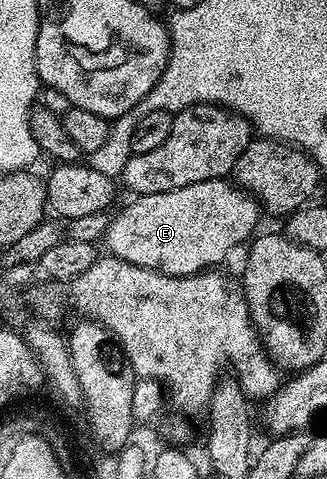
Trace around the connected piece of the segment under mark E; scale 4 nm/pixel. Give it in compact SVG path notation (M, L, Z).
M211 178L205 182L198 184L186 184L186 188L174 188L170 192L158 192L157 194L142 194L131 199L133 202L121 212L117 218L113 217L108 223L108 230L105 231L103 241L108 242L107 253L113 258L121 258L123 262L129 262L135 266L140 266L143 270L156 270L159 274L169 274L175 278L189 278L191 274L199 274L207 271L215 262L220 262L239 242L247 243L249 239L257 233L256 225L260 222L260 214L262 215L262 207L251 194L247 194L241 190L239 186L231 181L222 178Z

